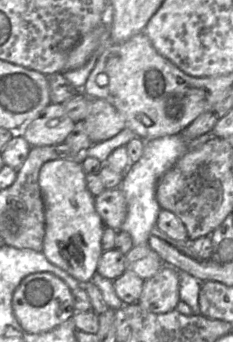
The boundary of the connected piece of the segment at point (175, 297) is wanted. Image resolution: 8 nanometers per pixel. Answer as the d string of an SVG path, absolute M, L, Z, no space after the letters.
M165 265L144 282L138 304L150 313L164 314L175 310L179 301L178 271Z

